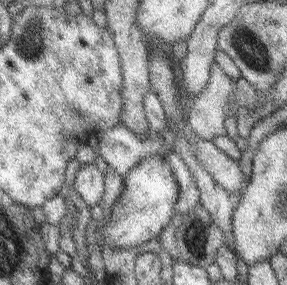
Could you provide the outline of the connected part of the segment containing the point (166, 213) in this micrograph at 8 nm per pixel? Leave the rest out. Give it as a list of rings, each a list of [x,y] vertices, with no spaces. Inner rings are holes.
[[[154,155],[143,158],[134,168],[131,168],[124,176],[122,194],[112,206],[112,213],[102,221],[96,229],[95,241],[104,248],[134,248],[140,244],[158,238],[162,230],[166,229],[172,219],[174,205],[178,203],[179,186],[172,174],[170,165],[162,155]]]

